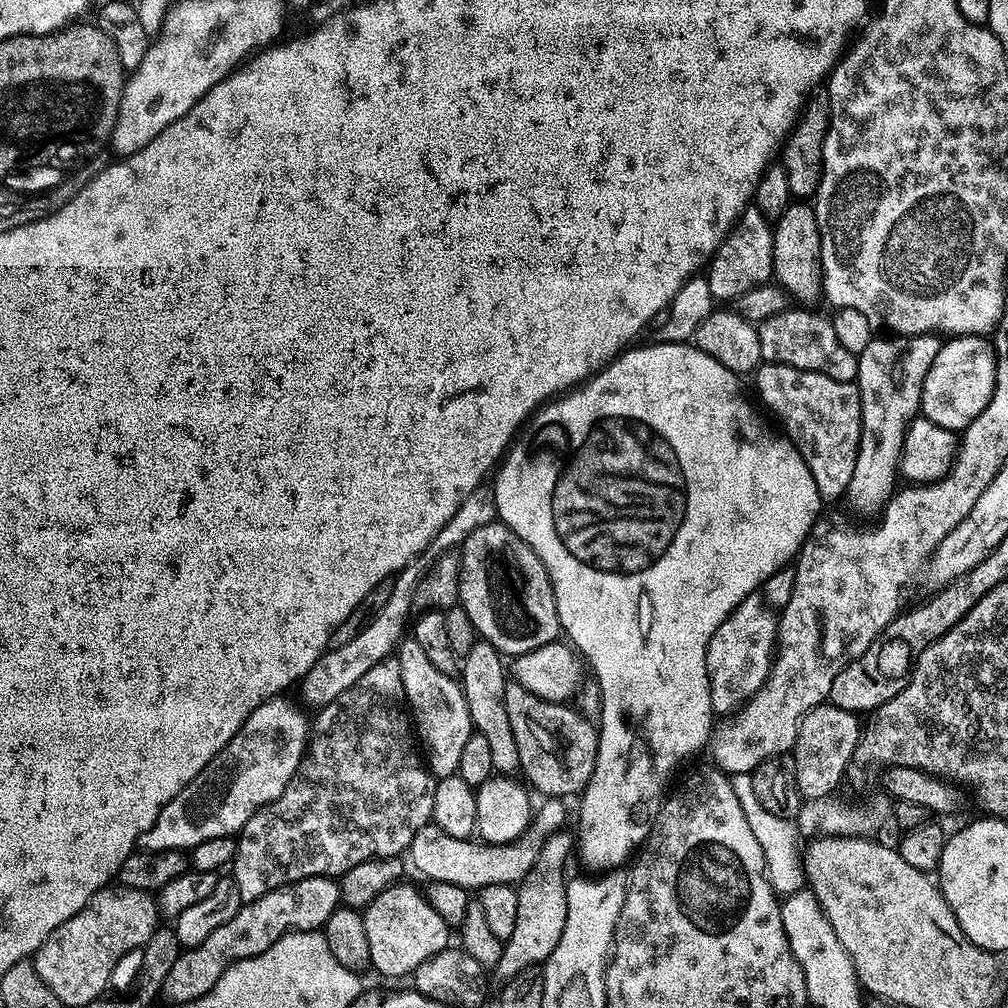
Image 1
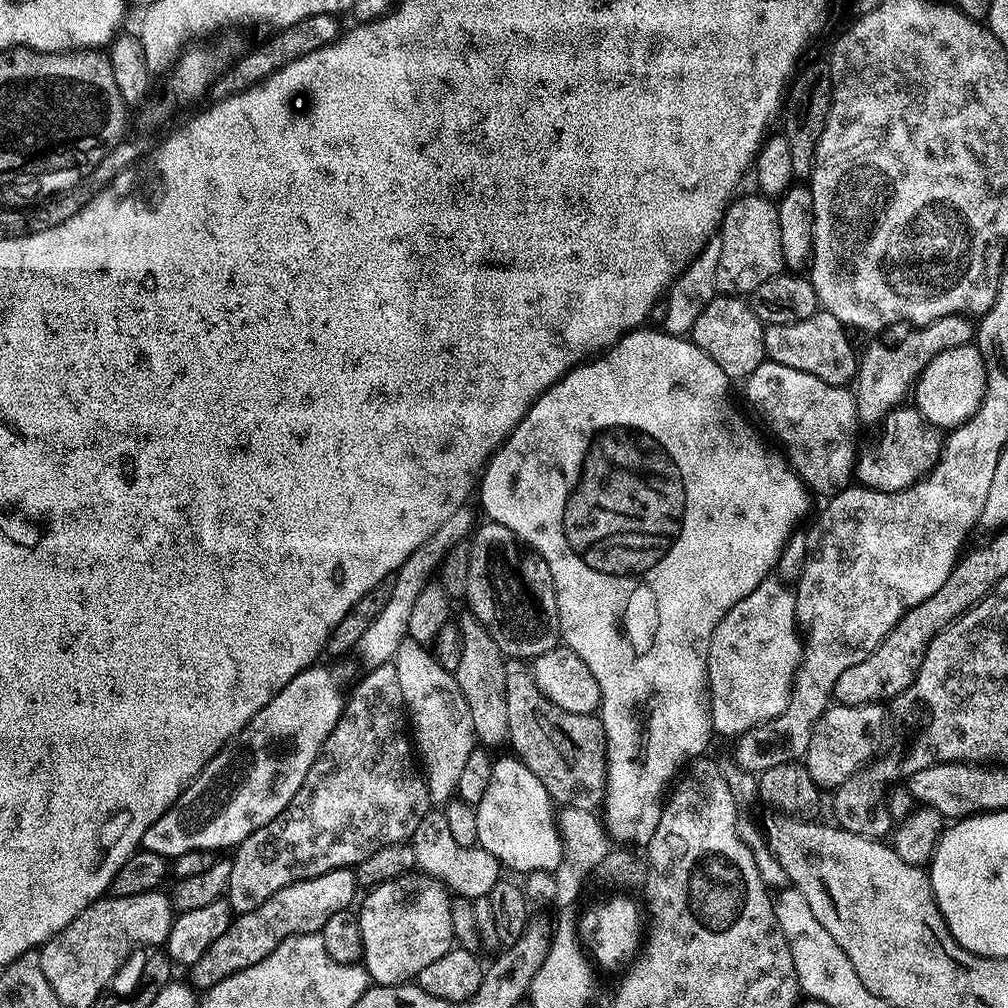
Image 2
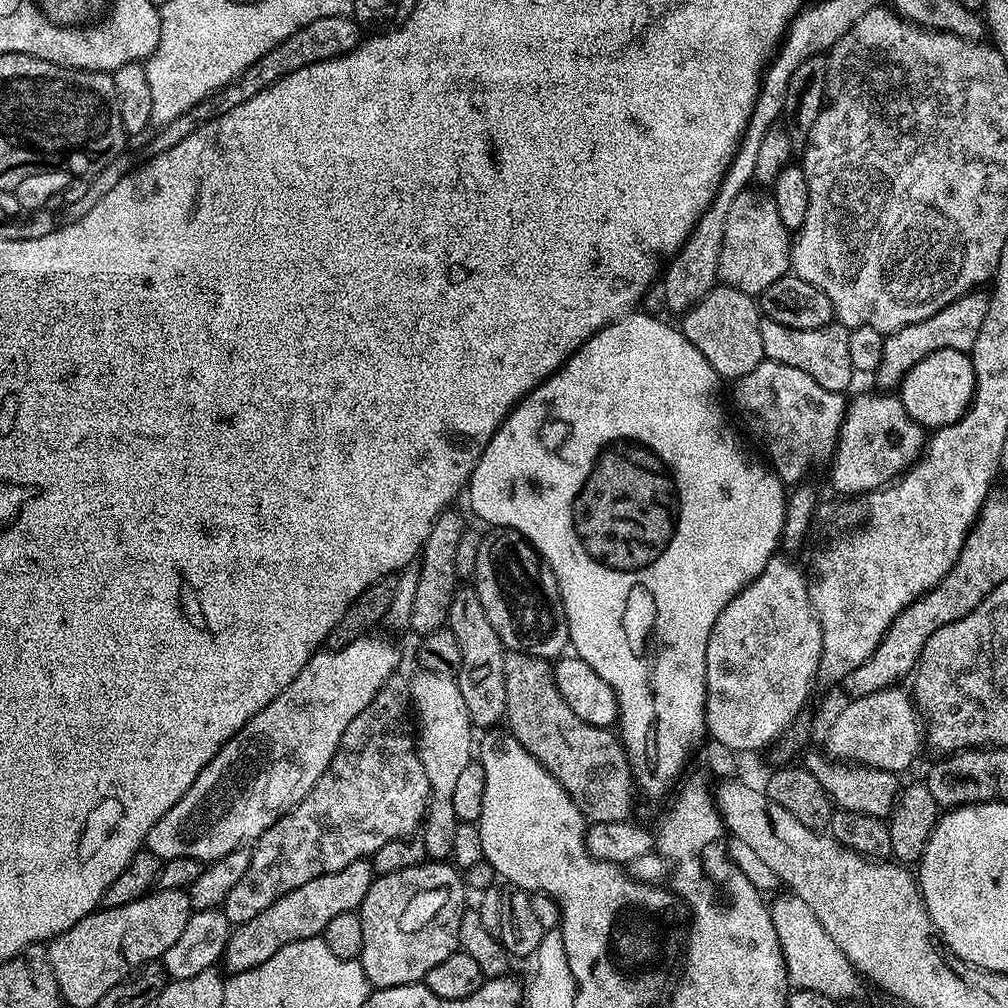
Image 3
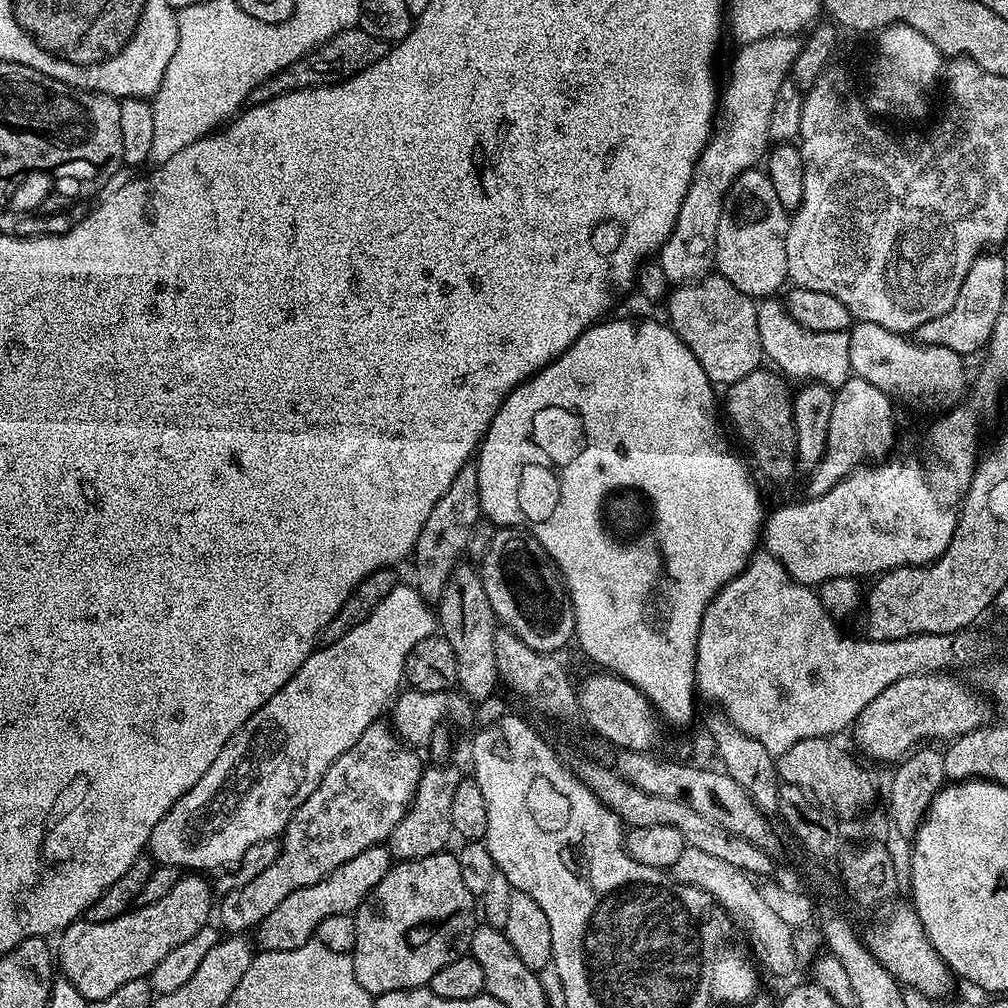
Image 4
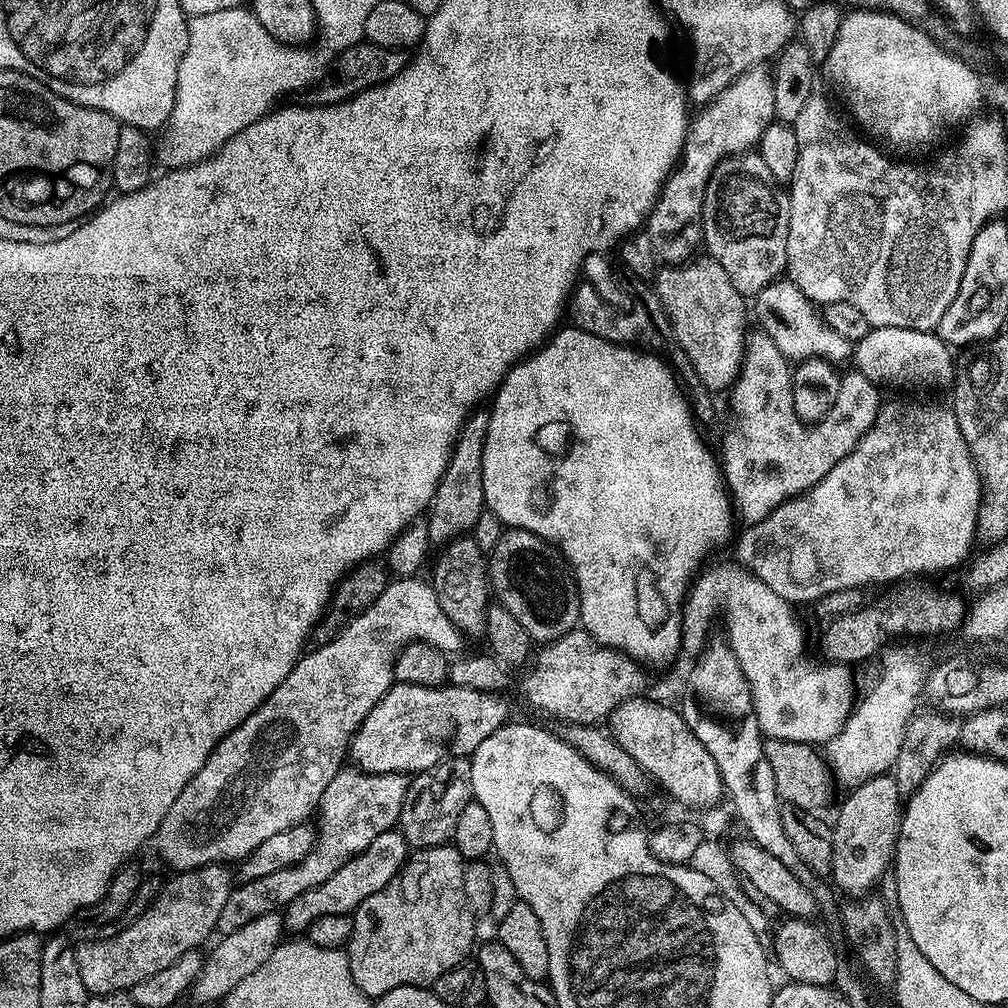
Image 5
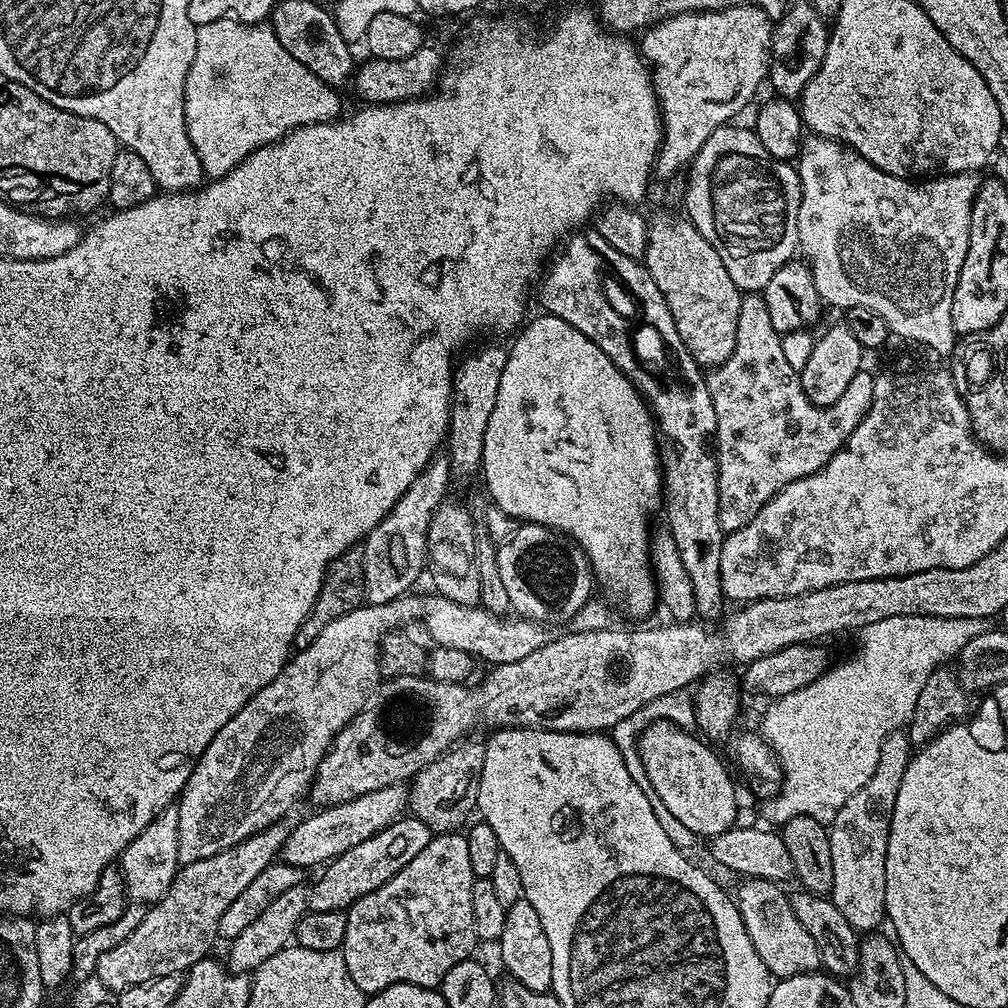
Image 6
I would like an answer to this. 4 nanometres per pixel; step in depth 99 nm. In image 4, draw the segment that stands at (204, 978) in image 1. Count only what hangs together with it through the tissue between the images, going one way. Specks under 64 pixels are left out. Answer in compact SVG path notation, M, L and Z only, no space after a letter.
M375 844L370 846L370 850L362 850L358 858L350 858L338 870L334 870L326 878L314 882L314 886L294 890L286 894L282 902L254 930L254 944L260 952L281 952L282 950L298 950L298 946L309 943L315 937L318 925L324 919L330 918L330 914L355 913L360 903L368 897L386 878L386 874L391 870L394 863L394 857L384 844Z

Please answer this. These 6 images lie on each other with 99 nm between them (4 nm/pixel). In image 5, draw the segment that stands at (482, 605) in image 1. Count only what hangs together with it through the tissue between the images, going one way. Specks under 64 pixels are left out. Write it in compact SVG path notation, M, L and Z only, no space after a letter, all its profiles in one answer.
M523 528L505 531L498 546L490 554L490 588L495 599L506 606L506 610L510 610L510 614L514 614L514 618L518 618L522 626L526 626L526 634L530 634L533 641L557 640L580 624L580 591L576 585L576 577L565 563L564 556L533 532L526 532Z

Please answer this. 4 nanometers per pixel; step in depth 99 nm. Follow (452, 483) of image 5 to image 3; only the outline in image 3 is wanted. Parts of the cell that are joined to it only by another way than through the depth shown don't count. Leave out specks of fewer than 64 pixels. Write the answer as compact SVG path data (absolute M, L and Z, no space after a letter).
M455 510L443 512L434 523L430 534L420 550L418 563L418 587L414 590L414 607L410 609L408 628L416 631L417 637L430 634L434 630L445 627L450 614L450 602L454 602L454 594L458 587L458 577L454 558L458 554L458 542L466 530L464 520Z

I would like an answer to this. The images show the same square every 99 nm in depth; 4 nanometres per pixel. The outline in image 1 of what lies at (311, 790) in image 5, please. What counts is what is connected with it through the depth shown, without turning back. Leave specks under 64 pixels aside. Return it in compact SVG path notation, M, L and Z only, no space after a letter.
M288 698L267 700L246 718L230 742L158 814L154 826L138 841L141 849L197 848L206 838L236 836L260 808L274 802L286 790L308 747L310 720Z

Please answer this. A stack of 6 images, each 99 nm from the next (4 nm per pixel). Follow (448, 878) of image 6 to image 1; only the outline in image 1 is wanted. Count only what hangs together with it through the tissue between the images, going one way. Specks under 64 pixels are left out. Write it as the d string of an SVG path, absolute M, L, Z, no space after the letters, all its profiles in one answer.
M405 882L392 884L374 902L370 902L367 908L363 909L362 915L366 926L366 938L370 941L370 954L372 955L372 968L380 971L384 976L408 976L411 977L422 962L426 962L432 956L437 956L439 952L449 947L448 932L450 925L444 921L442 914L430 906L427 895L416 888L411 888Z

